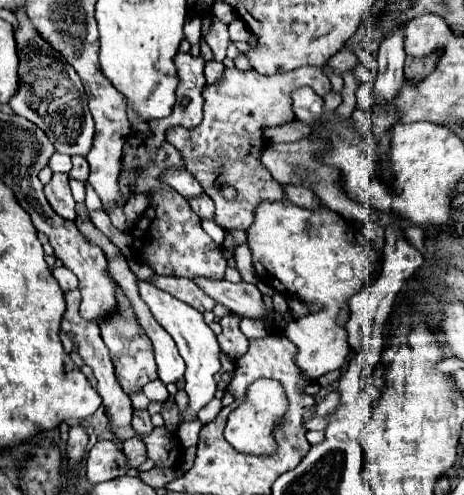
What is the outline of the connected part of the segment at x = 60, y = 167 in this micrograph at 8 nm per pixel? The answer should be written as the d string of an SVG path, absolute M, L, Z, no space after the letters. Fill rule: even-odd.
M54 153L52 161L50 161L50 167L52 167L52 171L64 171L64 173L68 173L70 171L70 157Z

